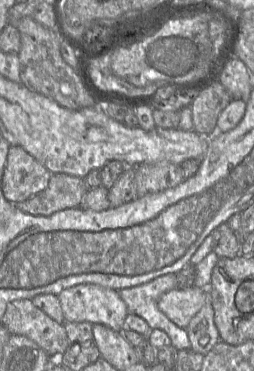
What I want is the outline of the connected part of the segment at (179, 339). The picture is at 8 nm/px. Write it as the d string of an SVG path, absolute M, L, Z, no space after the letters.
M167 274L141 285L121 289L118 294L129 313L144 319L152 330L164 331L171 340L171 346L179 351L191 346L187 331L174 324L157 306L161 295L178 287L176 274Z

